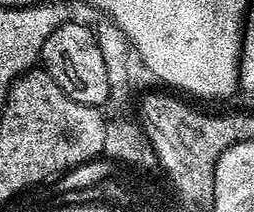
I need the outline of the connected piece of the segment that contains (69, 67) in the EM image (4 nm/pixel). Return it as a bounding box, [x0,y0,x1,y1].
[39,21,108,108]

